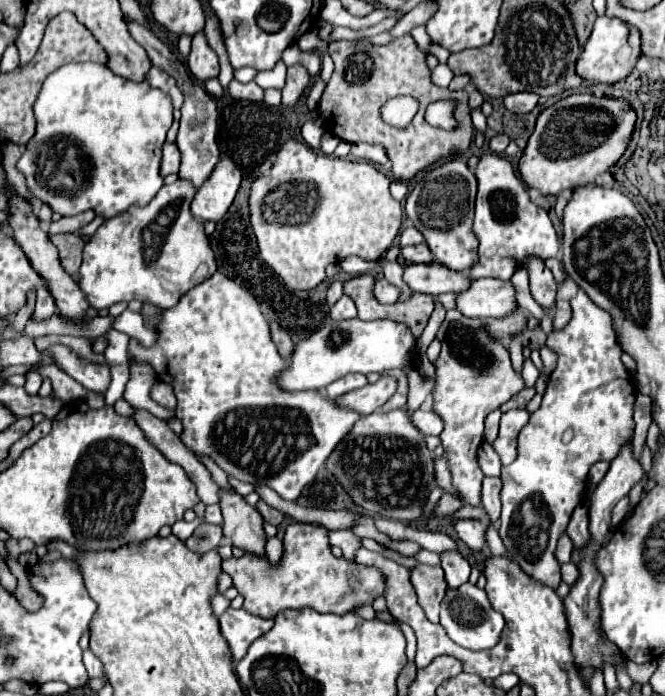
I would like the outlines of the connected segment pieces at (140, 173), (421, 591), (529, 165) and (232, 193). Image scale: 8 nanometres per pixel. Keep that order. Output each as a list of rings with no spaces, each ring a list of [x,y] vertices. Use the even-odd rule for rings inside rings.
[[[68,63],[46,77],[38,93],[38,99],[34,103],[34,115],[36,115],[36,135],[26,145],[26,151],[22,153],[18,161],[18,171],[24,173],[26,187],[30,195],[34,197],[34,201],[50,205],[54,213],[60,213],[62,217],[72,217],[72,215],[92,209],[98,217],[112,219],[126,213],[132,205],[144,207],[156,195],[156,191],[164,185],[164,178],[160,177],[158,169],[160,169],[166,131],[172,125],[172,101],[166,93],[150,87],[146,81],[134,83],[130,79],[124,79],[112,73],[108,65],[100,65],[100,63]],[[60,137],[68,139],[68,145],[62,151],[62,165],[66,163],[64,155],[74,155],[74,159],[78,155],[76,159],[78,171],[74,171],[76,175],[72,175],[76,177],[74,193],[68,193],[64,189],[52,191],[48,185],[42,185],[38,181],[40,153],[44,157],[48,151],[56,155],[60,149],[54,143],[58,143]]]
[[[418,565],[412,571],[412,585],[418,595],[418,605],[424,609],[426,617],[432,623],[440,623],[438,611],[440,611],[440,603],[448,589],[448,585],[444,581],[444,571],[440,567]]]
[[[588,93],[570,95],[550,107],[546,107],[538,121],[532,137],[526,143],[526,149],[522,151],[522,157],[518,161],[518,177],[522,183],[526,183],[526,189],[536,189],[542,195],[558,195],[564,189],[574,189],[580,185],[594,183],[598,173],[610,171],[614,163],[622,157],[632,129],[634,129],[636,113],[630,109],[630,105],[624,99],[614,97],[594,97]]]
[[[222,159],[192,201],[192,215],[202,221],[220,221],[230,209],[240,187],[242,173],[232,159]]]

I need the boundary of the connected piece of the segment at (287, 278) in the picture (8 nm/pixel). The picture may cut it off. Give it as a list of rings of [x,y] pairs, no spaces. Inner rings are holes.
[[[288,139],[276,153],[276,161],[268,175],[258,177],[250,187],[248,207],[250,225],[258,241],[258,255],[282,277],[286,287],[294,291],[310,291],[326,279],[326,265],[340,263],[350,255],[368,261],[380,259],[394,243],[402,225],[402,203],[390,195],[390,181],[384,173],[364,161],[338,159],[318,149]]]

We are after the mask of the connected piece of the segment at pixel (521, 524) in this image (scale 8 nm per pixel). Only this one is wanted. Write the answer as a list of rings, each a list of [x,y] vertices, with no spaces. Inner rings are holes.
[[[578,289],[578,293],[570,299],[570,305],[572,305],[572,313],[574,313],[572,319],[570,319],[570,323],[568,323],[562,331],[552,331],[552,333],[548,335],[548,339],[546,339],[546,345],[548,345],[548,347],[556,353],[556,357],[558,357],[558,365],[556,365],[556,369],[552,371],[552,375],[550,375],[550,379],[548,379],[548,387],[546,387],[546,393],[544,393],[544,397],[542,397],[542,405],[530,415],[526,427],[522,427],[522,431],[520,431],[520,435],[518,435],[518,447],[516,447],[516,449],[518,449],[518,457],[516,457],[516,461],[514,461],[512,465],[508,465],[508,467],[502,467],[502,475],[500,475],[500,479],[502,479],[502,491],[500,491],[500,497],[502,497],[500,537],[502,537],[502,541],[504,541],[504,545],[506,545],[508,553],[510,553],[510,557],[522,567],[522,571],[526,571],[532,579],[536,579],[536,581],[540,581],[542,585],[548,585],[548,587],[552,587],[552,589],[558,589],[558,585],[562,583],[562,579],[560,579],[560,563],[558,563],[556,557],[554,557],[556,541],[558,541],[560,535],[566,531],[566,525],[568,525],[568,521],[570,521],[572,511],[578,507],[578,503],[584,501],[590,467],[592,467],[596,461],[612,461],[612,459],[618,455],[620,447],[622,447],[622,445],[630,439],[630,435],[634,433],[632,409],[634,409],[636,389],[634,389],[634,381],[632,381],[630,373],[626,373],[626,367],[624,367],[624,363],[622,363],[622,359],[620,359],[620,357],[622,357],[622,347],[620,347],[618,337],[616,337],[616,331],[614,331],[614,327],[612,327],[612,317],[610,317],[610,313],[606,313],[604,309],[600,309],[596,303],[592,303],[590,297],[588,297],[582,289]]]

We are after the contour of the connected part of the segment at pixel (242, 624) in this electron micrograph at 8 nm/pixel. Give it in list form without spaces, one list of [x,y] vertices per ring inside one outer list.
[[[230,607],[226,613],[220,615],[220,629],[232,649],[234,661],[240,661],[246,655],[250,643],[260,635],[264,635],[266,631],[270,631],[272,625],[274,619],[254,617],[244,609]]]

